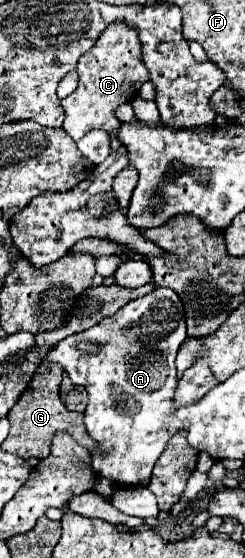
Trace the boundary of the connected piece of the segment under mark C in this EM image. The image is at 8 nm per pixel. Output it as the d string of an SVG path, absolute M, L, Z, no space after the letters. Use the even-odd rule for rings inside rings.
M122 22L110 24L102 38L90 48L82 58L78 60L78 88L74 94L62 100L62 108L66 112L62 128L74 138L80 140L90 130L104 130L110 136L110 148L112 152L118 152L122 148L116 132L120 130L122 122L116 118L116 108L124 102L132 102L138 96L140 86L148 80L148 70L142 64L142 52L140 42L134 30L126 28Z

